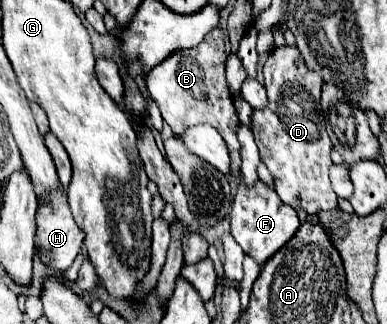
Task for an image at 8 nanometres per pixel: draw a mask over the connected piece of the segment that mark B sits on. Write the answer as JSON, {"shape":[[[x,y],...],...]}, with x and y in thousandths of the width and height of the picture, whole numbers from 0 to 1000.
{"shape":[[[561,83],[535,108],[509,145],[452,157],[421,194],[401,201],[380,231],[380,275],[390,306],[411,324],[421,367],[447,398],[457,423],[468,423],[488,392],[514,380],[550,386],[571,423],[581,423],[592,466],[597,466],[597,534],[618,534],[623,478],[618,478],[618,435],[612,435],[612,349],[587,281],[581,256],[581,127],[576,96]]]}

